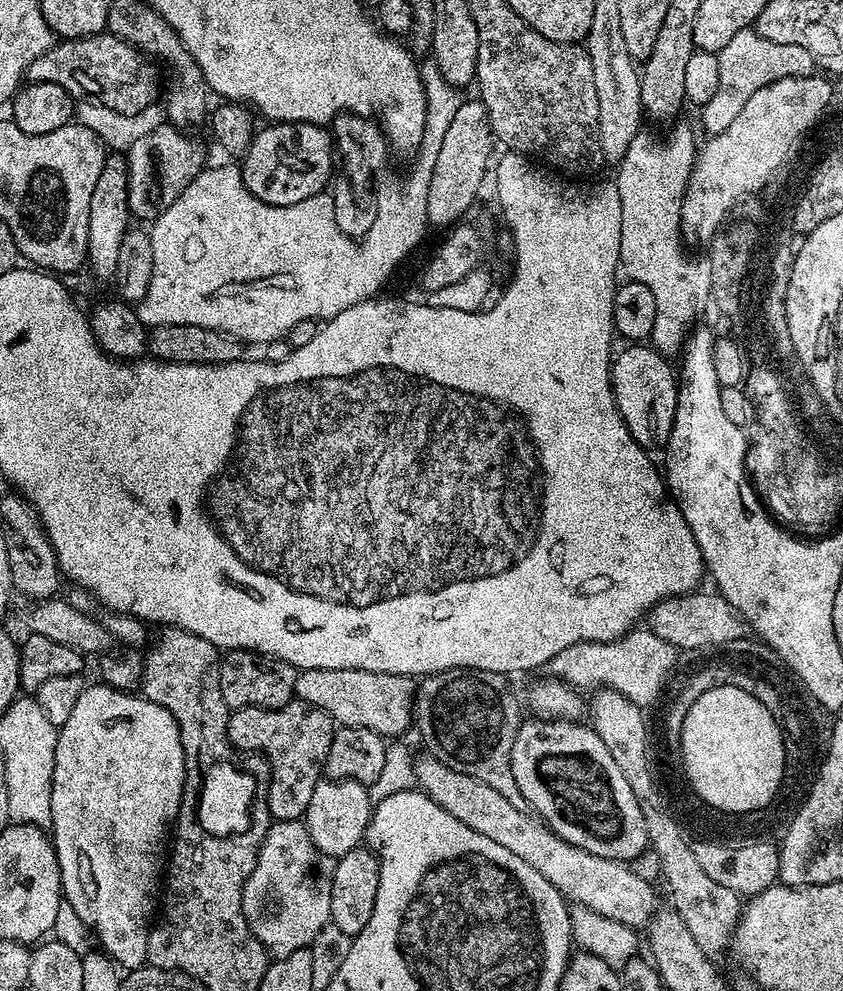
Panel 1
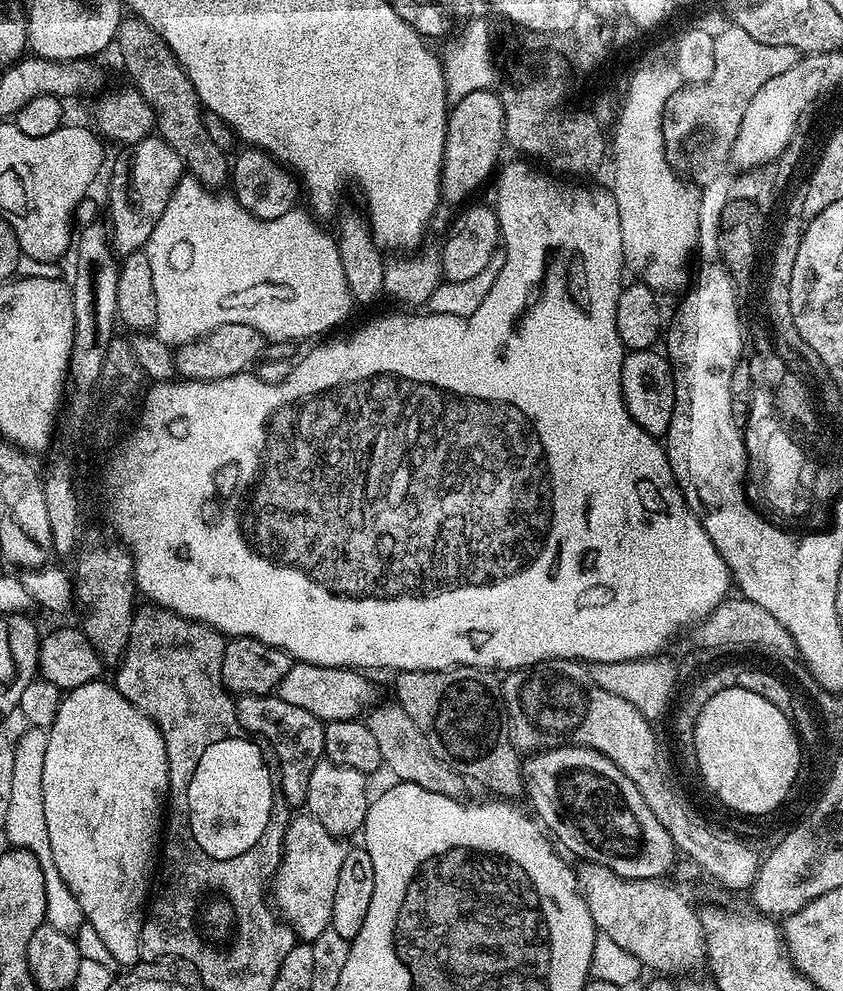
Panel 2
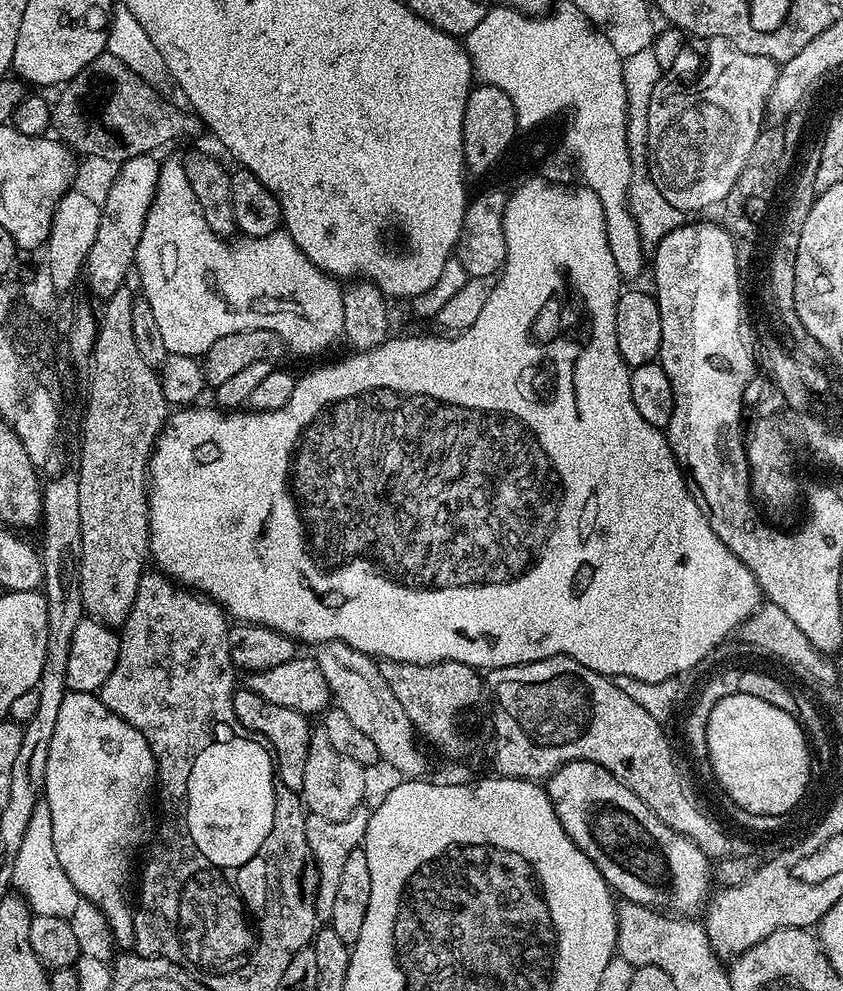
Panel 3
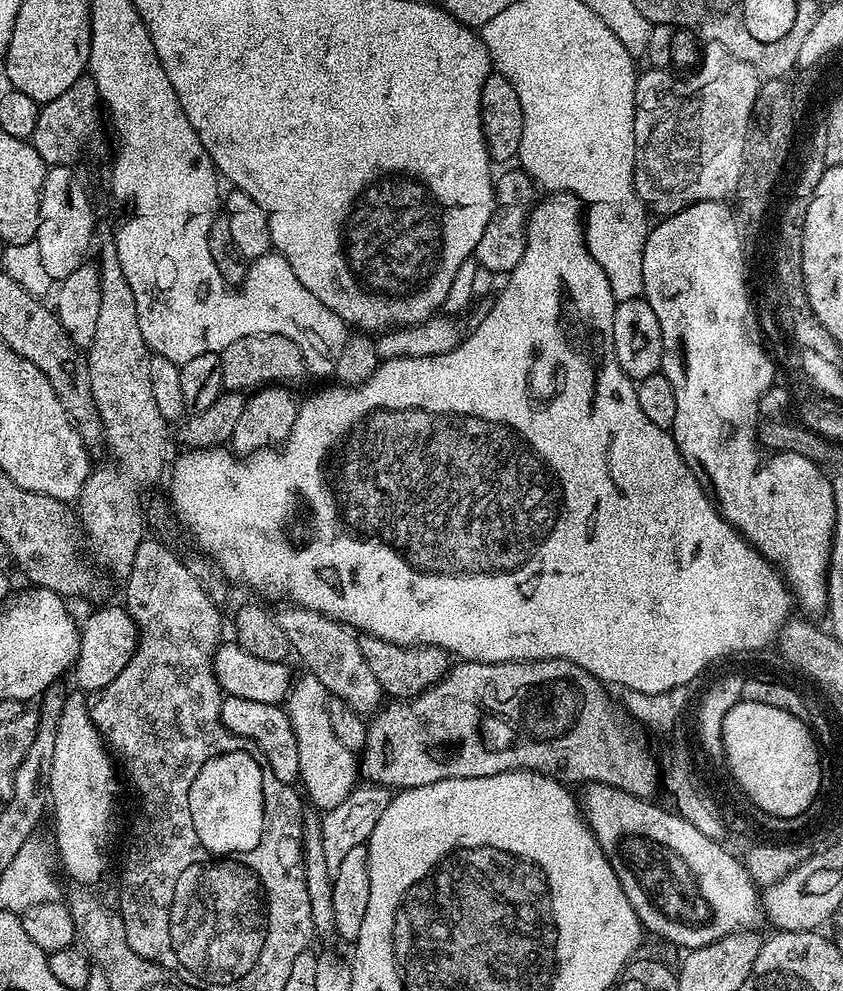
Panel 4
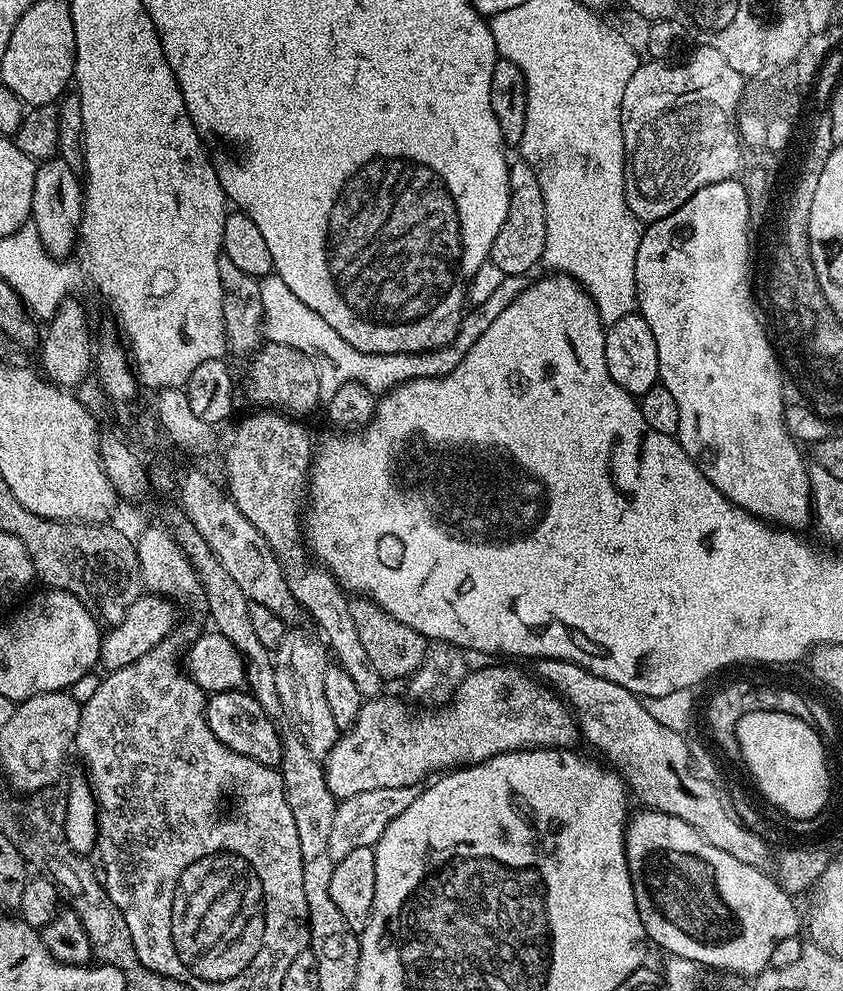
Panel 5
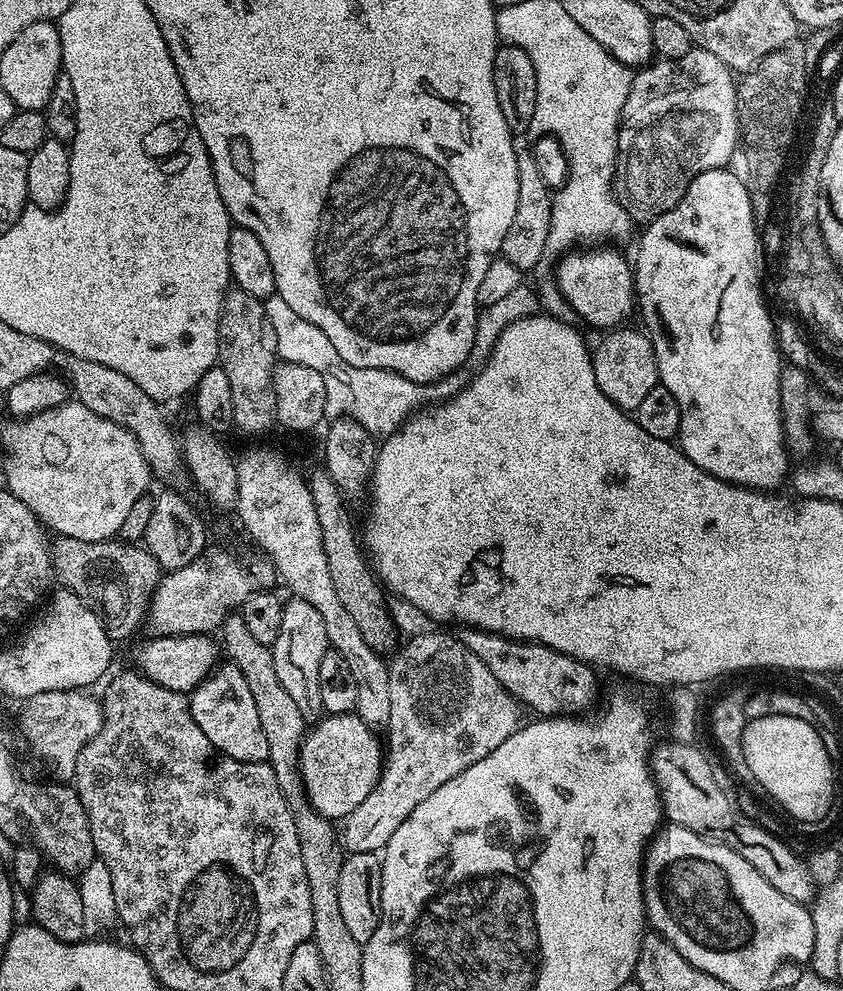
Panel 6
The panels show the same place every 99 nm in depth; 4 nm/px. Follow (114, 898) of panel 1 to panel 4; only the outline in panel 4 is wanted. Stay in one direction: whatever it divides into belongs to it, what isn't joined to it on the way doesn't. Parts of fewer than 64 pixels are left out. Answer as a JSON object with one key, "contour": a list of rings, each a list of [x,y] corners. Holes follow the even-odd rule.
{"contour":[[[68,694],[65,698],[57,724],[48,790],[50,816],[56,819],[54,848],[59,863],[63,871],[65,868],[76,879],[77,885],[92,886],[108,864],[108,843],[112,840],[112,823],[116,820],[116,795],[120,792],[120,784],[116,781],[117,765],[113,753],[94,726],[86,700],[84,704],[85,697],[80,696]]]}

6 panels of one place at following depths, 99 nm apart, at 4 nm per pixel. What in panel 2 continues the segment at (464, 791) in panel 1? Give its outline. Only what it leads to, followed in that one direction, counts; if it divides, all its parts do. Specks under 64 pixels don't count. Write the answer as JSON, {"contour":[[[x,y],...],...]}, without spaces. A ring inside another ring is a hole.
{"contour":[[[395,702],[379,704],[367,713],[366,723],[370,734],[374,734],[374,739],[378,741],[378,754],[383,767],[389,768],[396,775],[397,781],[422,786],[422,790],[430,790],[430,794],[463,797],[466,787],[464,777],[458,775],[450,766],[446,766],[446,762],[442,762],[434,754],[434,750],[430,750],[426,738],[422,738],[422,730],[414,726],[410,714],[406,714],[406,710],[402,710],[402,706]],[[581,863],[575,869],[576,883],[590,916],[606,938],[616,942],[656,974],[676,974],[683,968],[705,963],[704,931],[697,909],[676,888],[659,880],[627,880],[601,864]]]}

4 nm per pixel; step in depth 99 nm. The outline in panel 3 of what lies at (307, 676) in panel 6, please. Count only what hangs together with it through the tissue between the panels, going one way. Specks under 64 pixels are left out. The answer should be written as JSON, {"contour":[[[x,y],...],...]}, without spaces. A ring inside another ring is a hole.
{"contour":[[[323,730],[313,731],[310,742],[310,754],[306,754],[306,770],[302,777],[302,803],[311,815],[341,820],[350,818],[361,807],[364,791],[368,788],[368,776],[365,765],[338,754],[334,746],[330,746],[330,738],[326,738]]]}

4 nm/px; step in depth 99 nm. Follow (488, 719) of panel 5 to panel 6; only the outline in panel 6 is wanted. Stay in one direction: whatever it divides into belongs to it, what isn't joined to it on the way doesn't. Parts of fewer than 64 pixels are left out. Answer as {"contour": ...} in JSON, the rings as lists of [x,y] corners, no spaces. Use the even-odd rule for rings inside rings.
{"contour":[[[343,712],[340,716],[325,715],[307,729],[300,741],[298,771],[304,795],[319,816],[333,822],[343,821],[360,805],[362,798],[374,790],[382,771],[382,744],[376,741],[376,735],[360,716],[352,712]]]}

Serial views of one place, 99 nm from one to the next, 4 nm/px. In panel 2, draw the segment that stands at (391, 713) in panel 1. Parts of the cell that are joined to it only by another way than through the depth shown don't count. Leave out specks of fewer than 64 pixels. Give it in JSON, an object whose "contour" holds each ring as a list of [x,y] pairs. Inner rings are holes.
{"contour":[[[296,662],[293,663],[290,674],[286,674],[286,678],[282,678],[278,694],[282,698],[282,702],[290,702],[290,706],[299,706],[309,714],[314,714],[314,718],[319,720],[325,722],[354,720],[377,699],[371,682],[364,676],[367,675],[360,670]]]}

